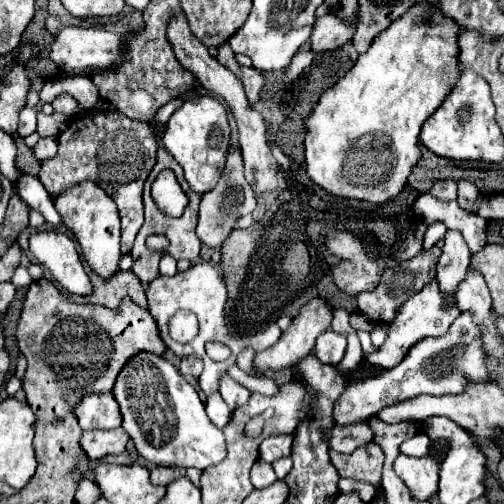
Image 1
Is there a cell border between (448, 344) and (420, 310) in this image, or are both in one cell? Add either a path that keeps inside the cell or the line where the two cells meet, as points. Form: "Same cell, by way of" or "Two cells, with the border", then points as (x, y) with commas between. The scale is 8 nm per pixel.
Two cells, with the border (396, 367), (404, 360), (410, 348), (415, 346), (416, 342), (428, 339), (429, 337), (444, 336), (450, 329), (452, 322), (460, 316), (461, 311)

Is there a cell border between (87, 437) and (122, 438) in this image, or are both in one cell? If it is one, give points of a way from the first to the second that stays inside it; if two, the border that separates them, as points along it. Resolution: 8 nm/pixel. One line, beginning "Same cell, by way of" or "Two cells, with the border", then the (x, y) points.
Same cell, by way of (89, 447)

